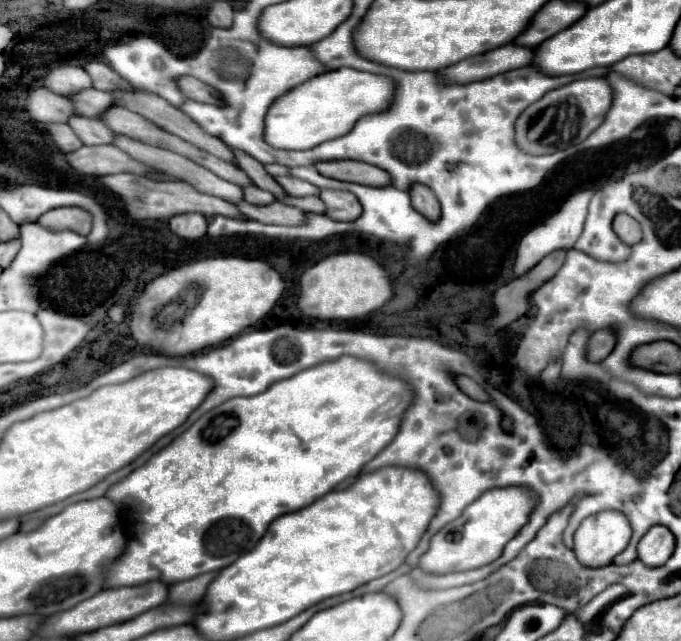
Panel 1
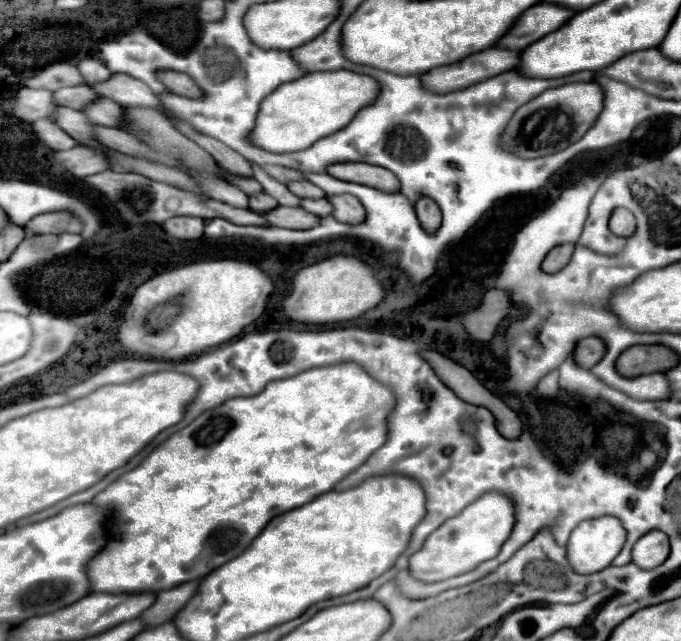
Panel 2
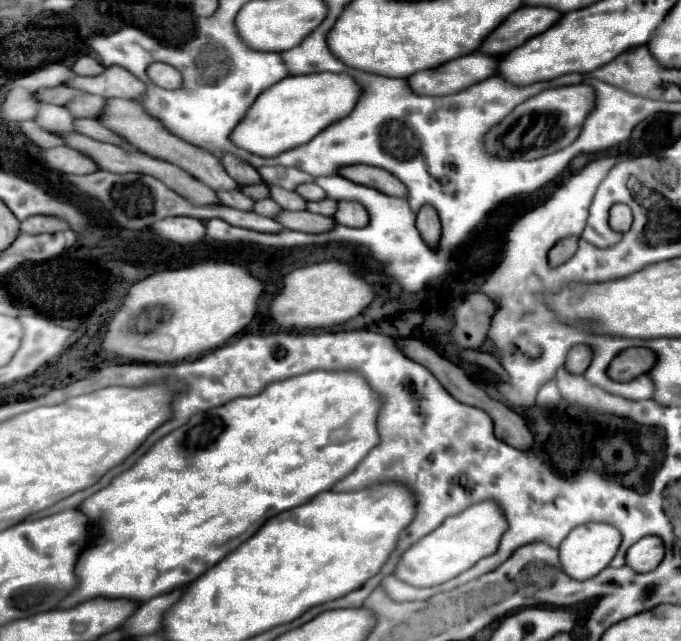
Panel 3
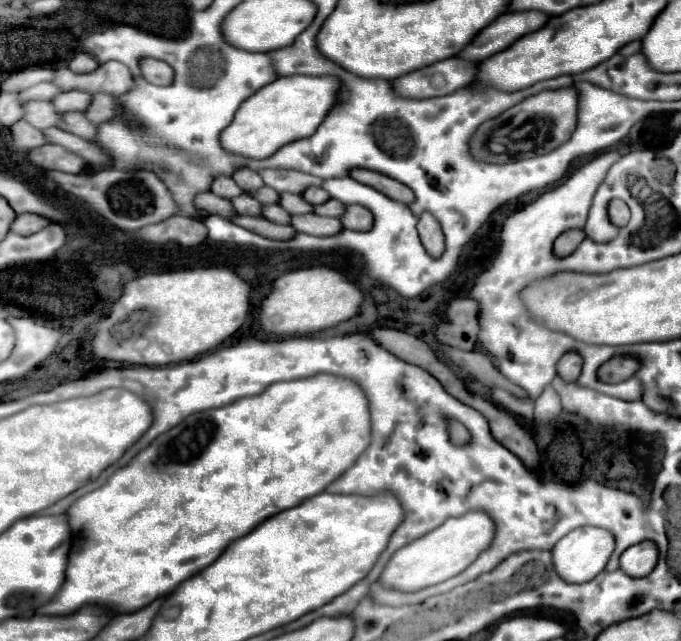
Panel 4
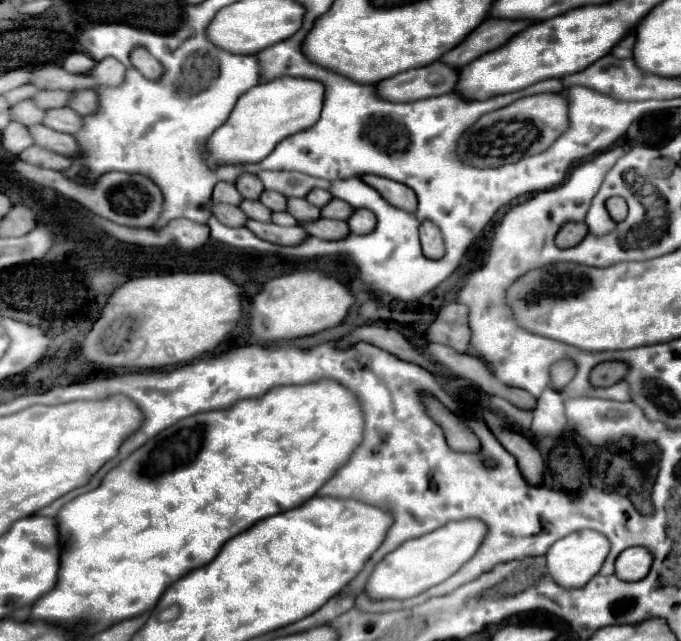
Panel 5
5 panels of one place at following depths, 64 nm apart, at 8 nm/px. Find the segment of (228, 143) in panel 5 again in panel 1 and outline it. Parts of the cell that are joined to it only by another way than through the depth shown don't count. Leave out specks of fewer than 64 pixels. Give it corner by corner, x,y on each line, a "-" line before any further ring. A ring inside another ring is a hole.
354,68
326,72
324,76
308,80
308,84
296,86
272,104
266,116
266,140
274,148
314,148
322,142
346,136
360,118
386,112
394,102
394,94
396,82
390,76
360,72

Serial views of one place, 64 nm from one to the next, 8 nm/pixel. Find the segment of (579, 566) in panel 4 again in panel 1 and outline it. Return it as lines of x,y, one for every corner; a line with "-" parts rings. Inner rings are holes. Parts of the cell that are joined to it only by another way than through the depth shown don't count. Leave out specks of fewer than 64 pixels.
604,510
586,518
576,536
574,552
582,564
608,566
632,538
632,526
622,512

